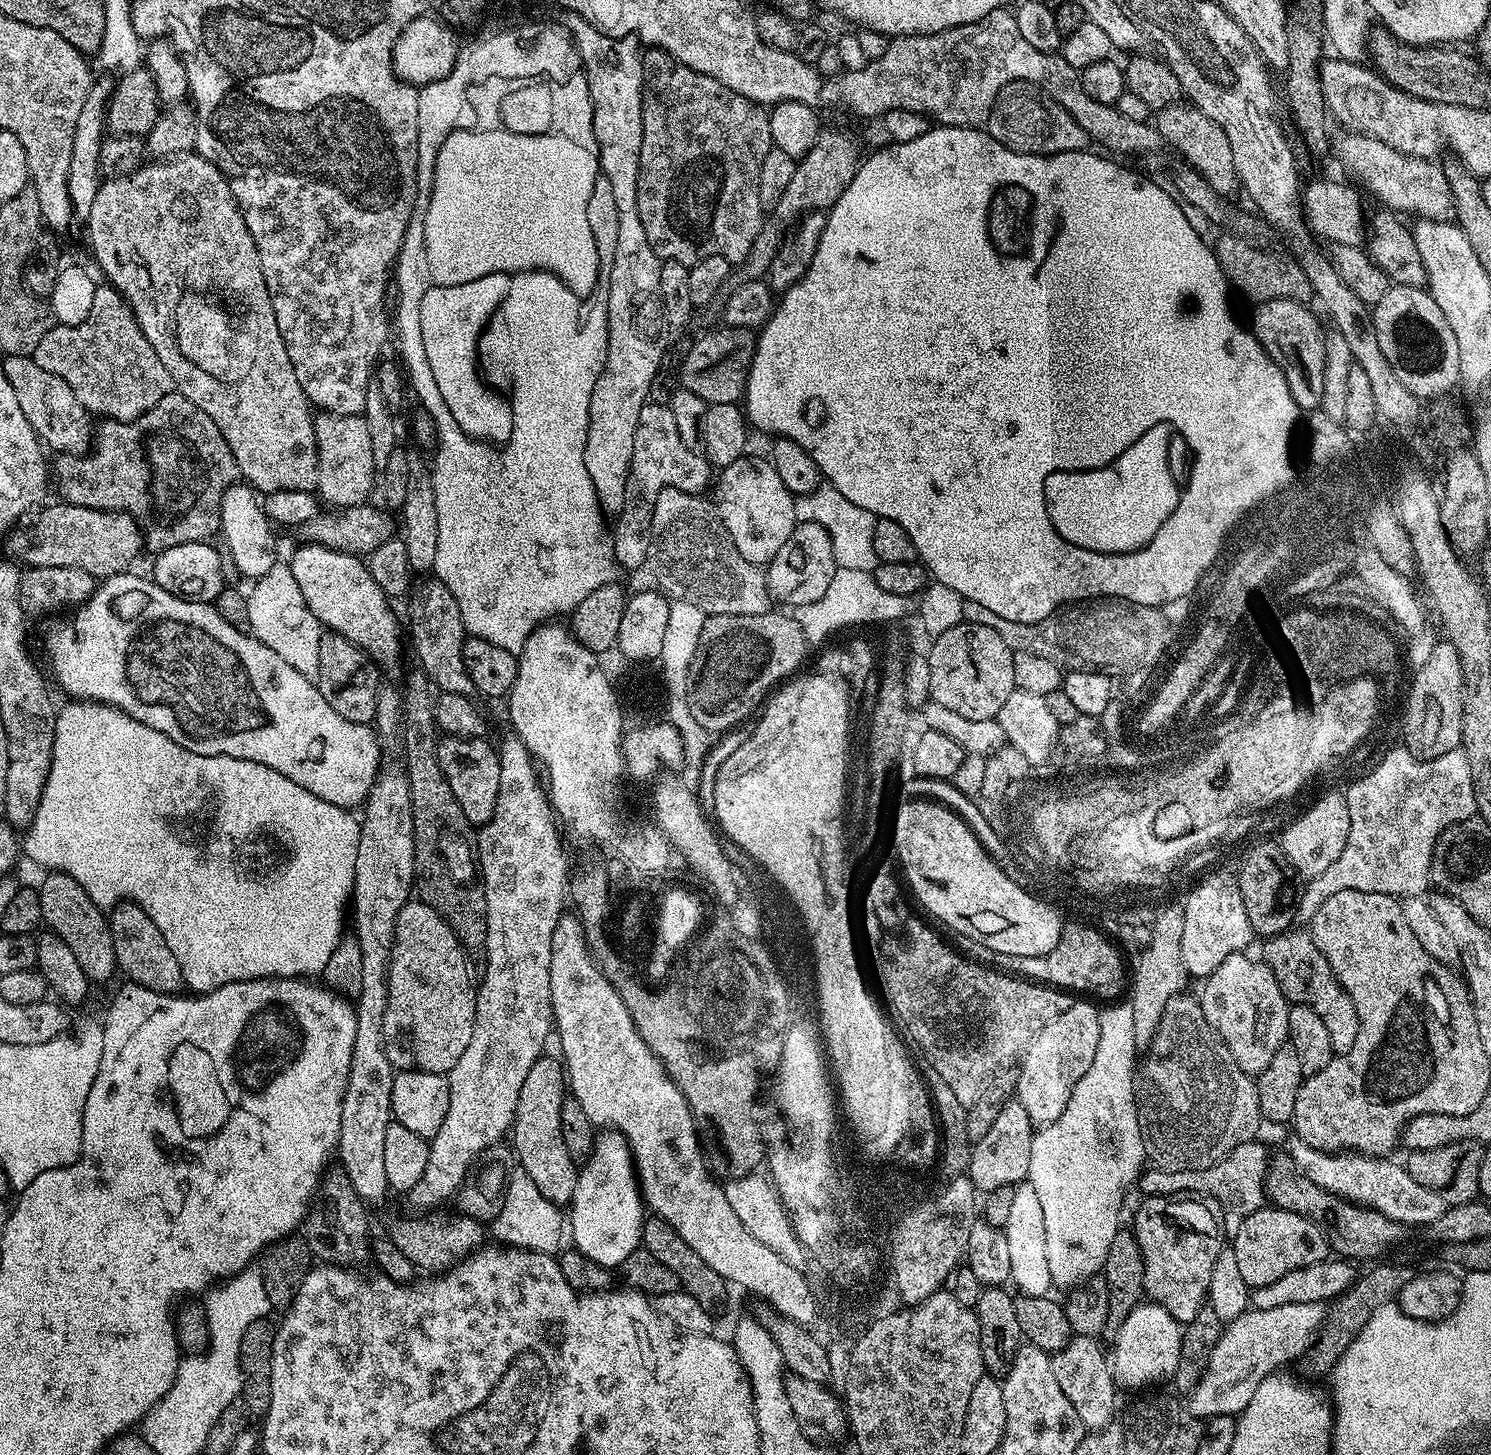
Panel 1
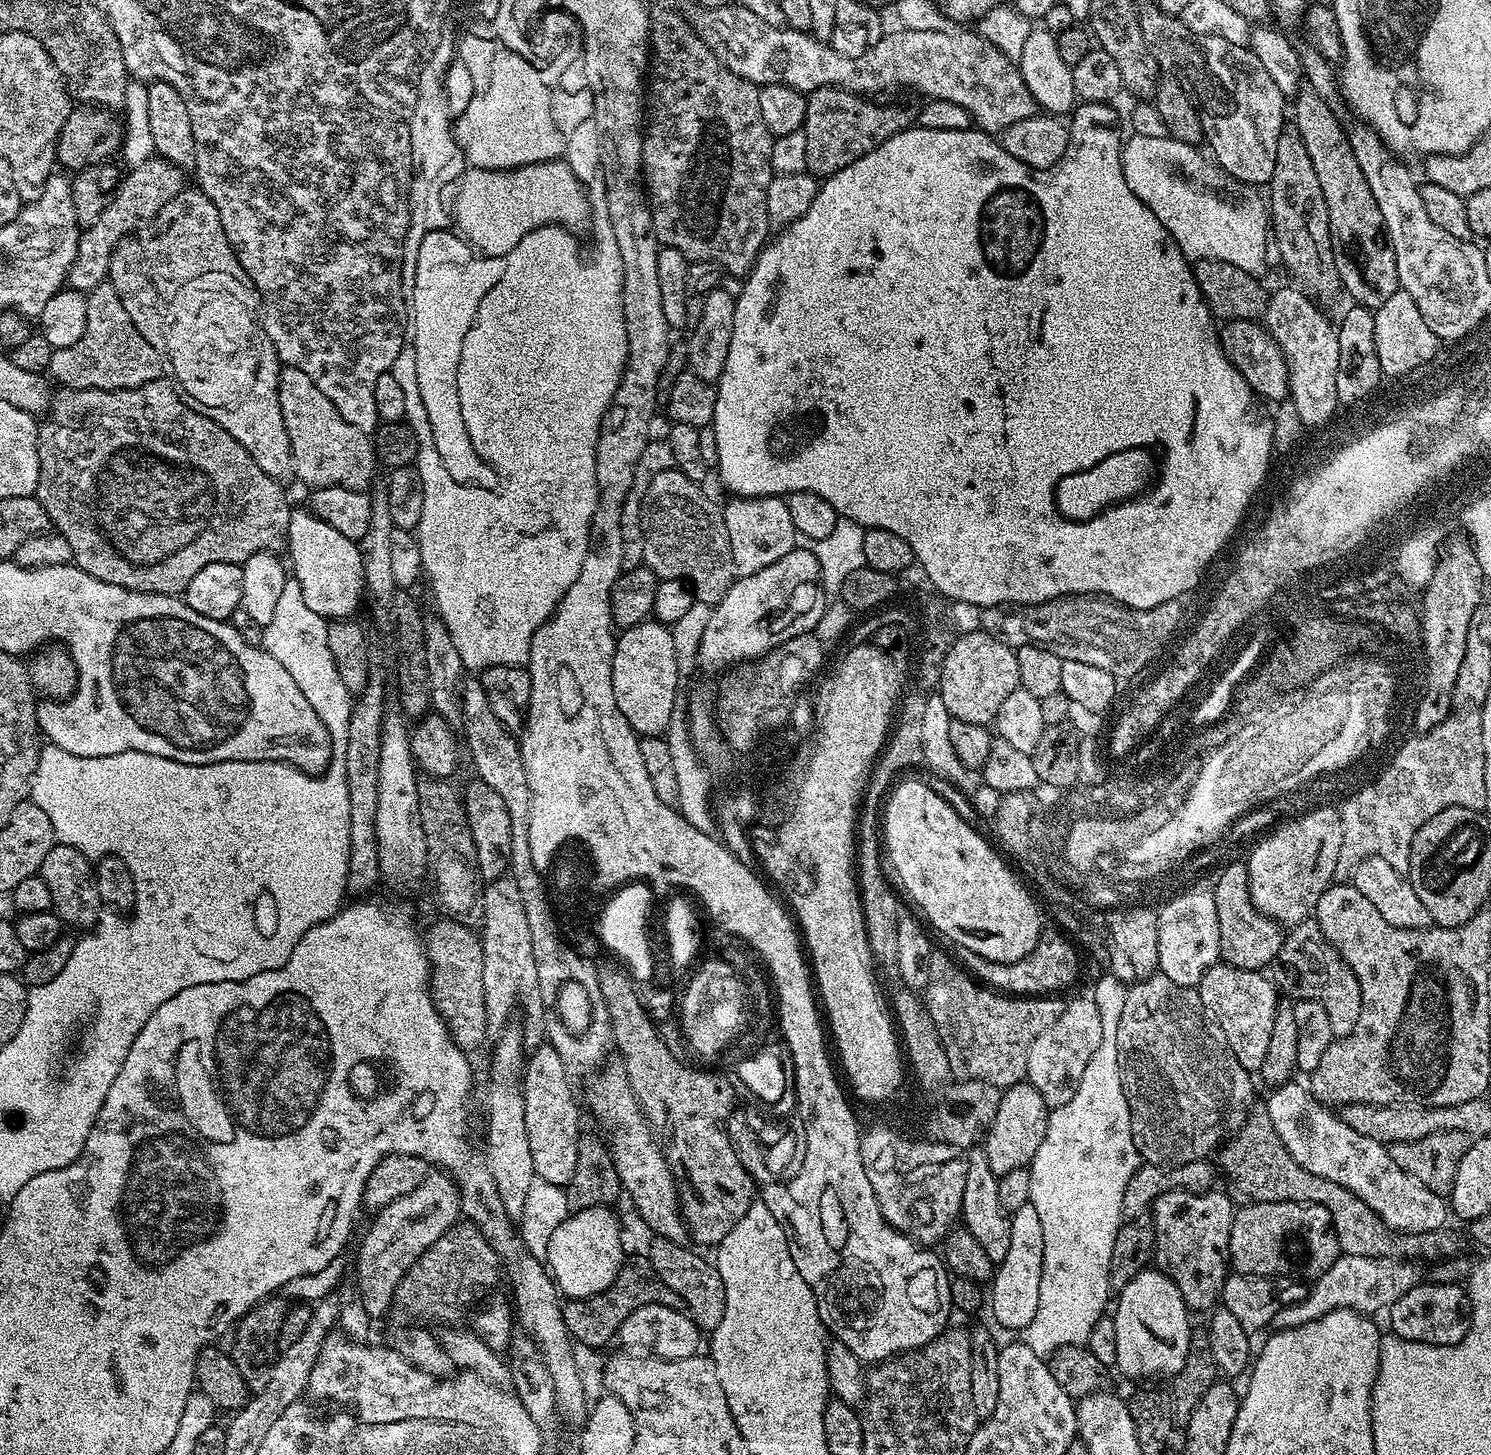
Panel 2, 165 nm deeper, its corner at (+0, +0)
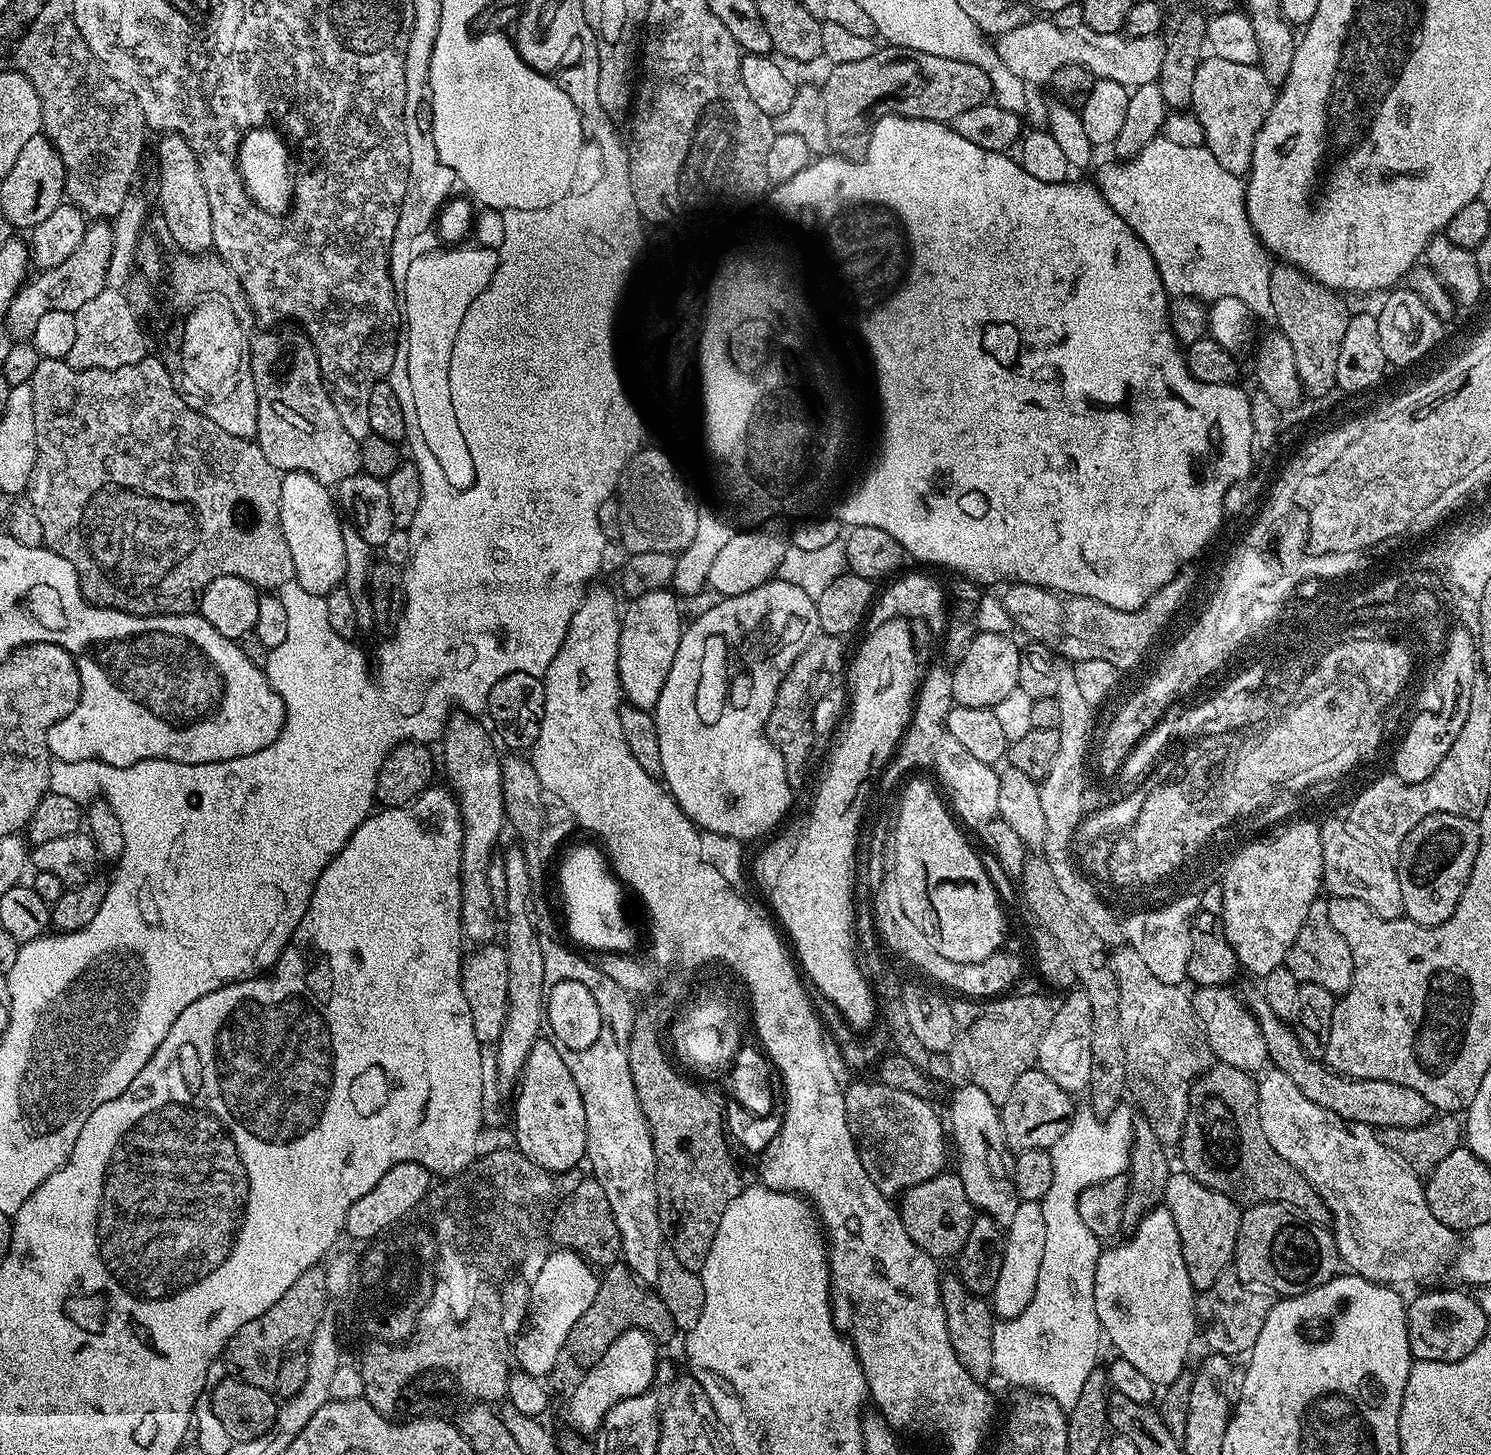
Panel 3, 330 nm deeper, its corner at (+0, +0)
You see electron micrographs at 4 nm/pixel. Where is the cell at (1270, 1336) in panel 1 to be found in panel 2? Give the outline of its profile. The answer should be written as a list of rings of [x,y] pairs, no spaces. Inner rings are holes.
[[[1340,1255],[1316,1280],[1311,1281],[1308,1293],[1293,1304],[1277,1307],[1274,1321],[1277,1329],[1302,1326],[1306,1322],[1314,1322],[1334,1310],[1353,1308],[1355,1312],[1365,1314],[1383,1313],[1392,1307],[1406,1290],[1410,1290],[1421,1279],[1415,1263],[1410,1260],[1395,1260],[1394,1258],[1362,1258],[1361,1256]]]

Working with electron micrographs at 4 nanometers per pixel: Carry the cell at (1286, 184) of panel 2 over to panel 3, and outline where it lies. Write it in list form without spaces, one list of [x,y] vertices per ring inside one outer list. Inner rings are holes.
[[[1278,262],[1271,270],[1270,300],[1276,313],[1277,327],[1292,344],[1297,372],[1304,372],[1304,374],[1312,372],[1312,376],[1328,376],[1326,380],[1330,380],[1332,374],[1337,374],[1339,351],[1342,350],[1342,341],[1346,336],[1349,318],[1352,315],[1352,310],[1343,301],[1345,299],[1335,289],[1318,283],[1299,268]]]

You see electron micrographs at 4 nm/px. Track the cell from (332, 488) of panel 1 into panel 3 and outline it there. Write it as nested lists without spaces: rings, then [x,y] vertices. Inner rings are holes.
[[[257,331],[251,337],[252,377],[258,398],[258,430],[254,437],[257,446],[262,450],[262,454],[266,454],[270,466],[277,468],[281,474],[301,472],[310,474],[318,478],[318,482],[329,486],[340,484],[342,478],[350,478],[350,474],[361,471],[361,441],[350,438],[350,433],[342,426],[342,418],[338,418],[338,410],[334,410],[334,402],[322,378],[318,354],[312,349],[312,343],[303,331],[260,331],[264,332]]]

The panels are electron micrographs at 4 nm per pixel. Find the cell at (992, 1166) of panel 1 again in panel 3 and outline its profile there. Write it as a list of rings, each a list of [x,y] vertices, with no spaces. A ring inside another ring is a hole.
[[[1041,1068],[1026,1070],[1026,1074],[1014,1082],[1014,1090],[1010,1090],[1006,1102],[999,1105],[1004,1137],[1013,1153],[1035,1148],[1052,1149],[1072,1123],[1072,1100],[1073,1093],[1062,1090],[1062,1086],[1058,1086],[1058,1082],[1049,1078]]]

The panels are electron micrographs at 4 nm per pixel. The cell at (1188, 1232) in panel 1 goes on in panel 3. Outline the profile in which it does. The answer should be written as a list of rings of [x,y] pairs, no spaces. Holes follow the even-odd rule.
[[[1173,1171],[1166,1182],[1164,1204],[1171,1210],[1174,1226],[1178,1226],[1178,1238],[1182,1242],[1182,1258],[1186,1262],[1186,1274],[1190,1274],[1190,1282],[1197,1293],[1205,1292],[1214,1282],[1218,1282],[1218,1274],[1229,1271],[1236,1255],[1236,1235],[1240,1225],[1241,1209],[1226,1198],[1226,1194],[1211,1192],[1202,1182],[1198,1182],[1188,1172]]]

